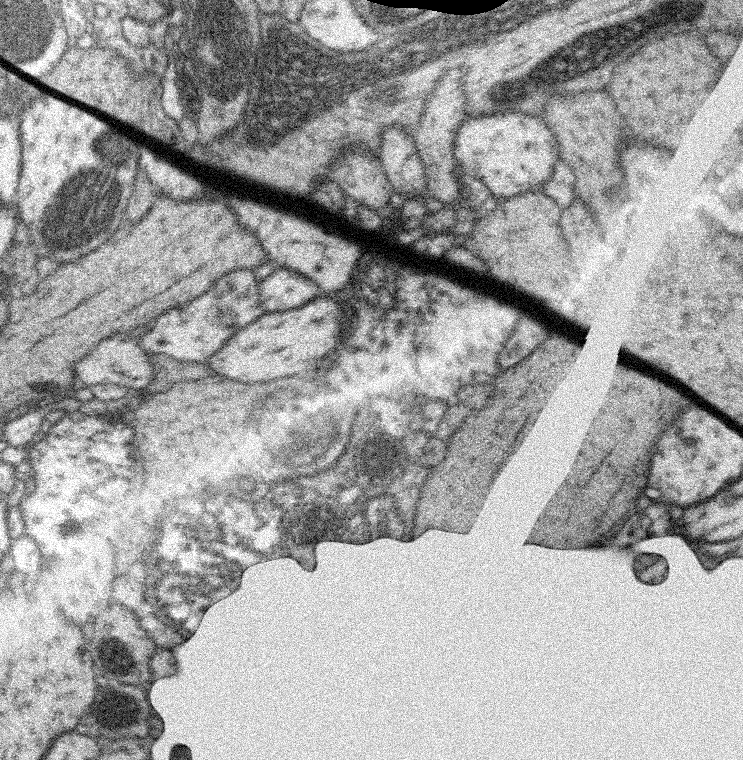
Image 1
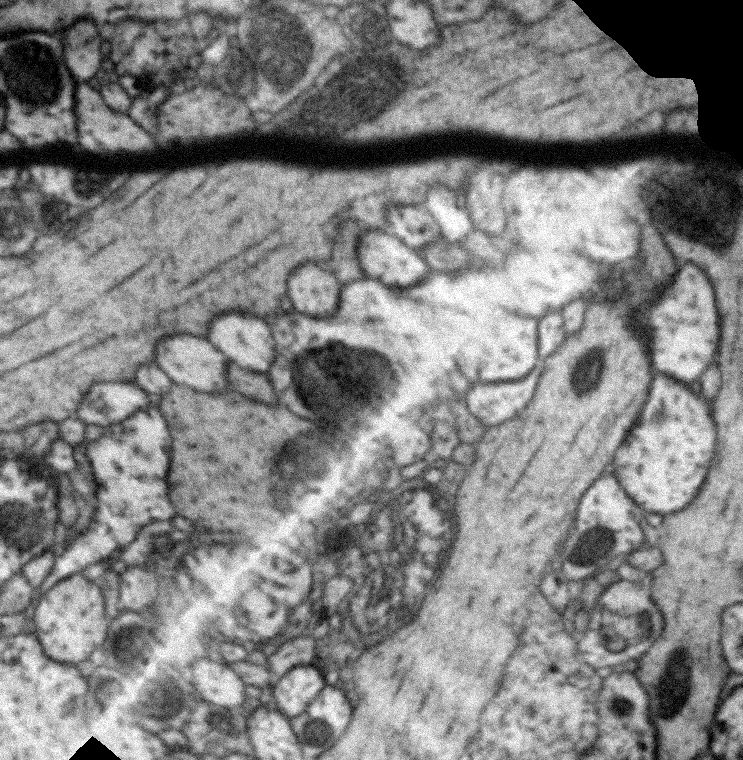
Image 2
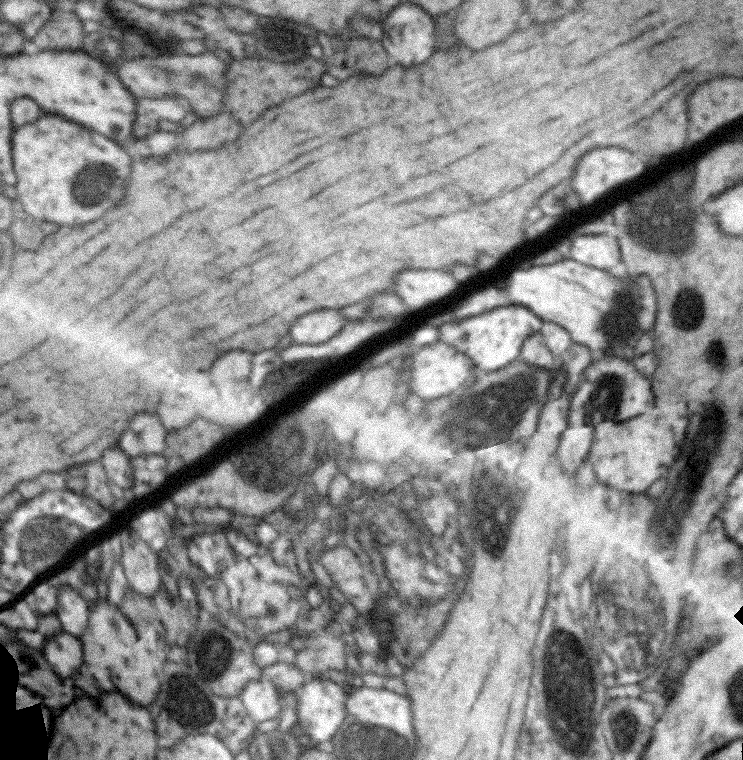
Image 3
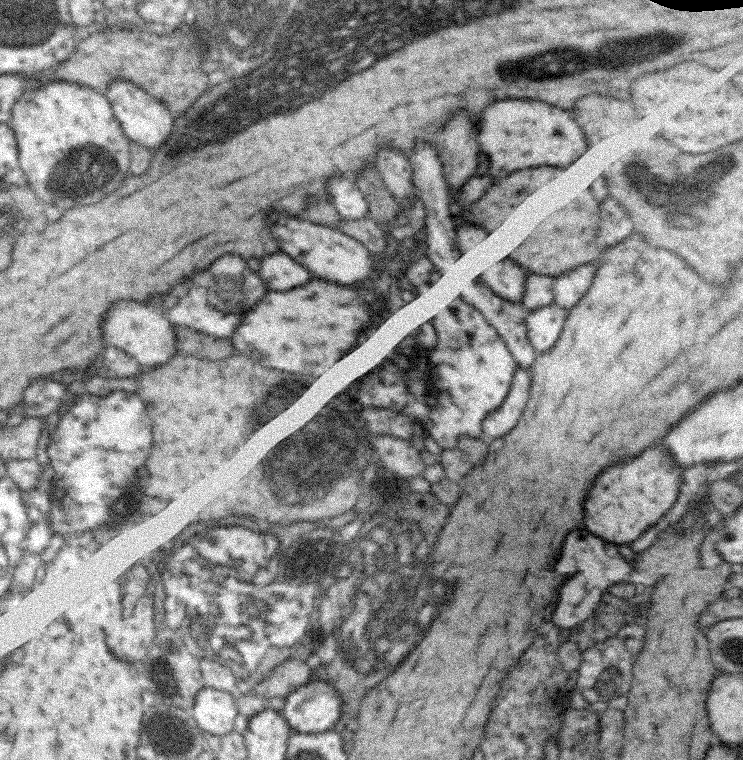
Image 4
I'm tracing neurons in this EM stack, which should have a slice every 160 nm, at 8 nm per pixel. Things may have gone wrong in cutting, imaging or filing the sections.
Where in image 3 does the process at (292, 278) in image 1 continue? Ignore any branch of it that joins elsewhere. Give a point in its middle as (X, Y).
(317, 327)

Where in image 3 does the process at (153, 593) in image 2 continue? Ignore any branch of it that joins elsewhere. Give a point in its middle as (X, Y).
(142, 567)

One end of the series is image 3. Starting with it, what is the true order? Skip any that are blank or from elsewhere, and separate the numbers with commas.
3, 2, 4, 1

